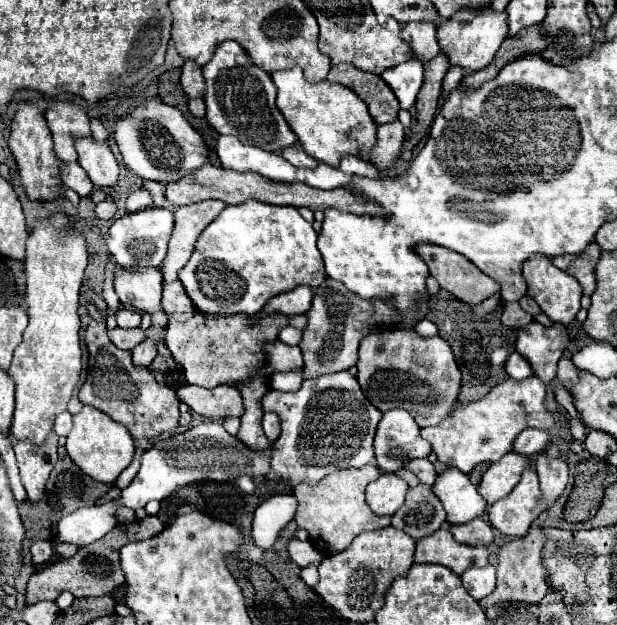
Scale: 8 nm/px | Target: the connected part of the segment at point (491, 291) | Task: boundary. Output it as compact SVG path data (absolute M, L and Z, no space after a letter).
M419 243L415 247L415 251L419 253L419 257L427 263L429 267L429 273L437 279L437 283L447 289L449 293L453 293L459 301L465 301L469 305L477 305L481 303L483 299L491 297L491 295L497 295L501 291L499 283L493 281L489 275L485 275L483 271L479 271L469 259L465 259L461 253L455 253L447 247L441 247L441 245L433 245L433 243Z

